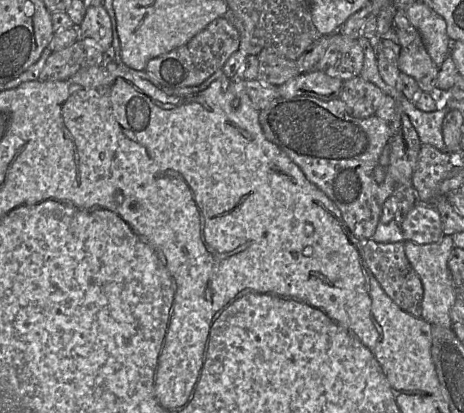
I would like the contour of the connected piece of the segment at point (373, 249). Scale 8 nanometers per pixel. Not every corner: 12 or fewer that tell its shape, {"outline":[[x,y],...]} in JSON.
{"outline":[[363,242],[365,261],[405,312],[422,315],[423,285],[404,242]]}

